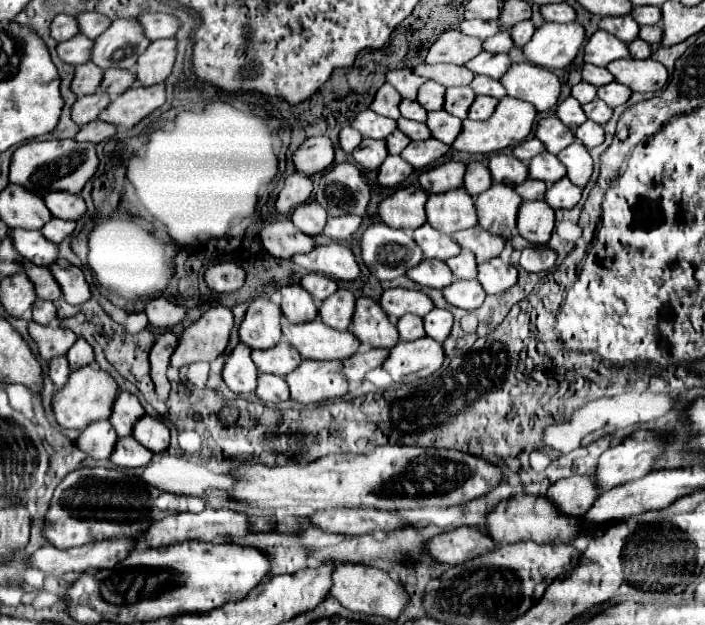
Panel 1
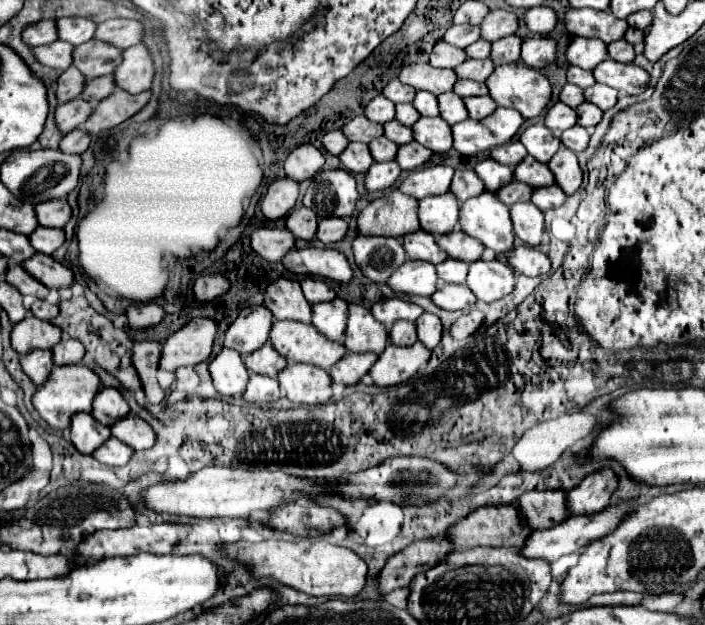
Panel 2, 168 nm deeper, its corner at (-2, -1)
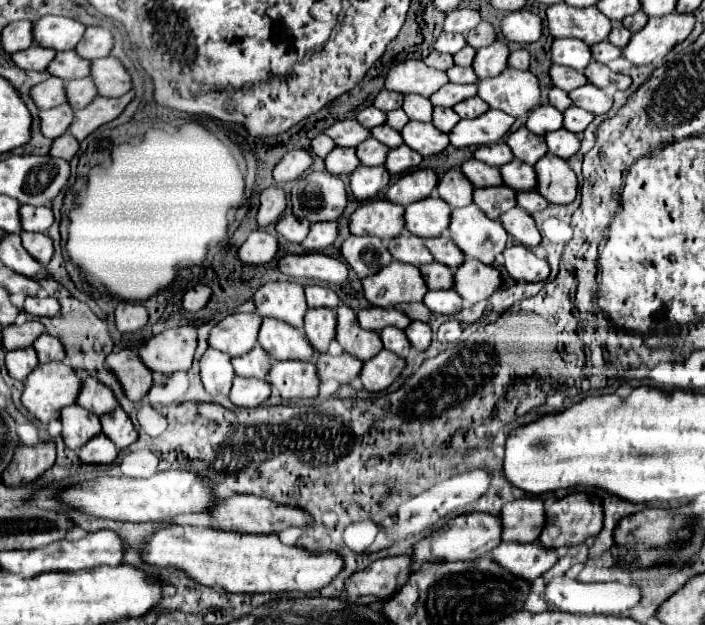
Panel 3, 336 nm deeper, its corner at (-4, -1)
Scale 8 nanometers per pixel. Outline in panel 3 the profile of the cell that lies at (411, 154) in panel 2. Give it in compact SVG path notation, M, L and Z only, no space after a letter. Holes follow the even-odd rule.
M405 144L399 146L399 148L393 148L389 150L389 156L387 156L387 168L391 174L403 174L411 168L417 168L421 164L423 156L419 152L415 152L413 148L407 148Z

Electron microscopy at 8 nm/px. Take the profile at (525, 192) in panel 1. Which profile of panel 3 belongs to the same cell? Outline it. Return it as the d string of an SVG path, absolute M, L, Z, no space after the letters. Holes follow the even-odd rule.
M505 184L491 186L491 188L475 188L473 202L483 212L489 212L491 220L499 220L503 212L517 206L517 192Z

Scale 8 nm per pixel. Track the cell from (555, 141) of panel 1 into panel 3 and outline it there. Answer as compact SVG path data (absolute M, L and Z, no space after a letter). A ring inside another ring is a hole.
M519 128L513 134L509 134L507 138L509 148L513 150L513 156L527 164L537 164L537 160L541 160L547 154L547 144L545 138L529 132L527 128Z

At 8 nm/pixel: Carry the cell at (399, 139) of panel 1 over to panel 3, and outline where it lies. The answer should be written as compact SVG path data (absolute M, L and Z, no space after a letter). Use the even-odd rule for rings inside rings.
M369 138L357 146L357 156L359 156L361 164L365 164L365 166L385 164L387 154L389 154L389 148L385 148L385 144L381 144L375 138Z

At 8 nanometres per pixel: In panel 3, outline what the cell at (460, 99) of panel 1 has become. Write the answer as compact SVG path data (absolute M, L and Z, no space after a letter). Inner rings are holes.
M437 106L433 110L433 124L439 130L443 130L443 132L451 132L459 120L461 118L459 118L459 114L453 108L441 108L441 106Z

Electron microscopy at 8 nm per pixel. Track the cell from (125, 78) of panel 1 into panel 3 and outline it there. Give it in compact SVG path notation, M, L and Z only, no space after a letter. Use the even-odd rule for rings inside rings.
M93 78L69 80L69 82L67 82L67 92L69 92L69 104L71 104L73 108L85 108L87 104L91 104L93 98L99 96Z

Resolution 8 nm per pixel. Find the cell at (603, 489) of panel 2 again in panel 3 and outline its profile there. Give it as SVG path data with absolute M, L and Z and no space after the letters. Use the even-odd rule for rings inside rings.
M573 492L563 498L547 498L547 524L541 532L539 542L543 546L575 546L585 542L587 536L595 536L603 526L603 502L585 492Z

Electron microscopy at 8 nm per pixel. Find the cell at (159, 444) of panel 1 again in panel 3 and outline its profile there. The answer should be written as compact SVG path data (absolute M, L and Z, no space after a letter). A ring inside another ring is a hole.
M117 408L105 416L101 416L101 426L103 426L103 434L119 448L129 448L137 438L137 430L131 422L131 418L127 416L127 412L123 408Z

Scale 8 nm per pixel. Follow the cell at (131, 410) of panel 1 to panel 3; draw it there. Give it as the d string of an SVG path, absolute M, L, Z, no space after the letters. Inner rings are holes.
M97 378L83 380L83 388L81 388L81 396L79 396L77 404L83 406L85 410L93 412L95 416L103 416L103 414L119 408L119 400L115 398L113 390L109 386L105 386L103 382L99 382Z

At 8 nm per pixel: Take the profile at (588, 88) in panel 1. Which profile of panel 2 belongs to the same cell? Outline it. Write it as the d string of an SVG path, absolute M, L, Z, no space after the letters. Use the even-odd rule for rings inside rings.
M565 84L563 90L559 92L559 100L571 108L577 108L583 102L583 90L573 86L573 84Z

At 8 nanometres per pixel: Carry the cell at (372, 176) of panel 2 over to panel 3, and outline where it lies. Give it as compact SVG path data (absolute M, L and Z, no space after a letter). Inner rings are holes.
M359 166L351 174L351 190L359 200L375 198L389 184L387 166Z

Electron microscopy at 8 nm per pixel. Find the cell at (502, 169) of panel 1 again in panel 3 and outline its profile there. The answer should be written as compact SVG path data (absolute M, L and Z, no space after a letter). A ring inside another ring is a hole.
M467 160L461 166L461 172L469 178L469 182L473 186L497 186L497 184L503 184L499 168L489 166L489 164L481 162L481 160Z

